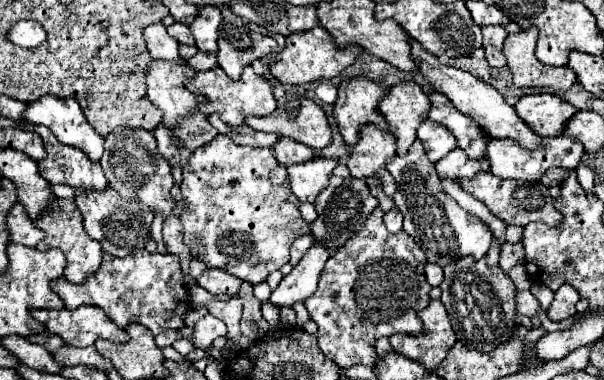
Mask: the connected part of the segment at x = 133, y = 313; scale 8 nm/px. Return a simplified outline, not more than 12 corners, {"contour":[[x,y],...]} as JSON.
{"contour":[[104,254],[86,284],[52,280],[68,310],[98,306],[154,336],[184,326],[180,260]]}

